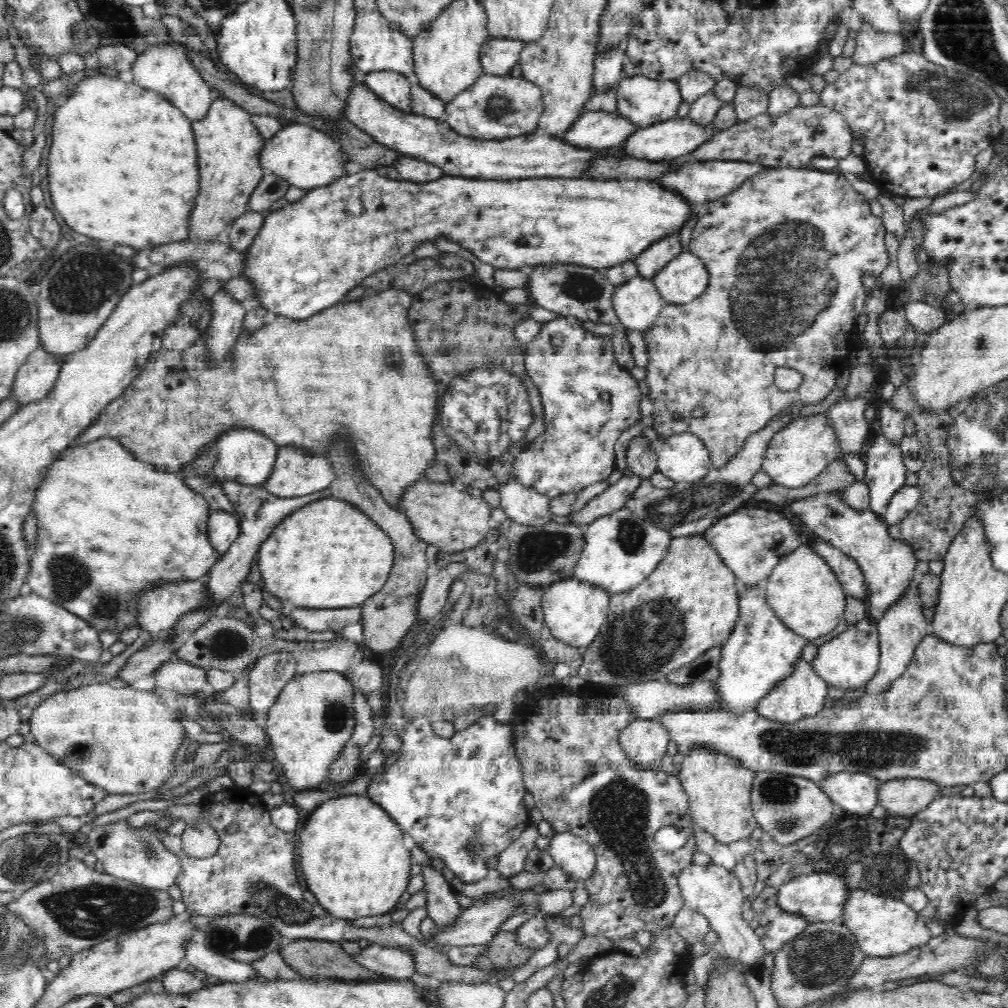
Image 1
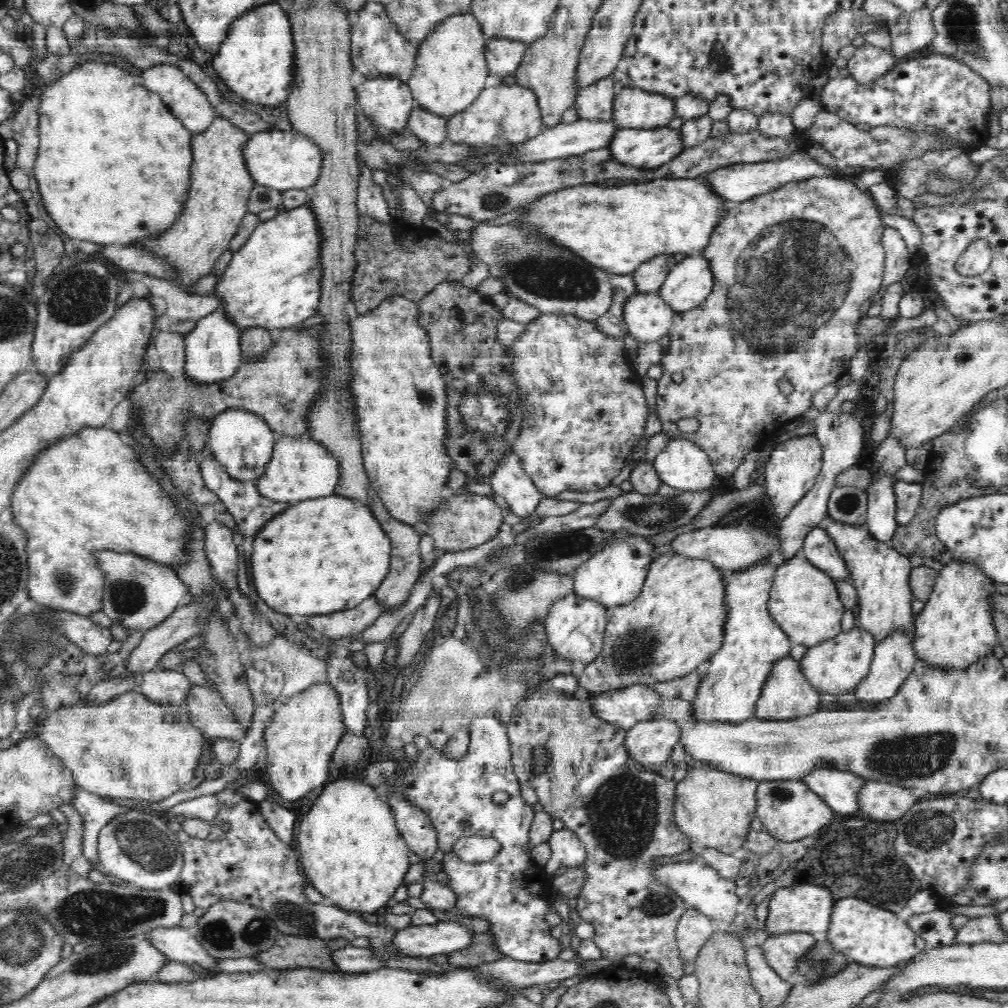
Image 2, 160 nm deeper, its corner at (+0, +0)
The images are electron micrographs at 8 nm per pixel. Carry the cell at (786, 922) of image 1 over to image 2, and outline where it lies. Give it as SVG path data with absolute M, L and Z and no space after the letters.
M786 932L778 936L768 936L762 949L772 970L793 987L802 982L800 971L796 969L798 958L804 956L818 941L818 936L804 932Z

